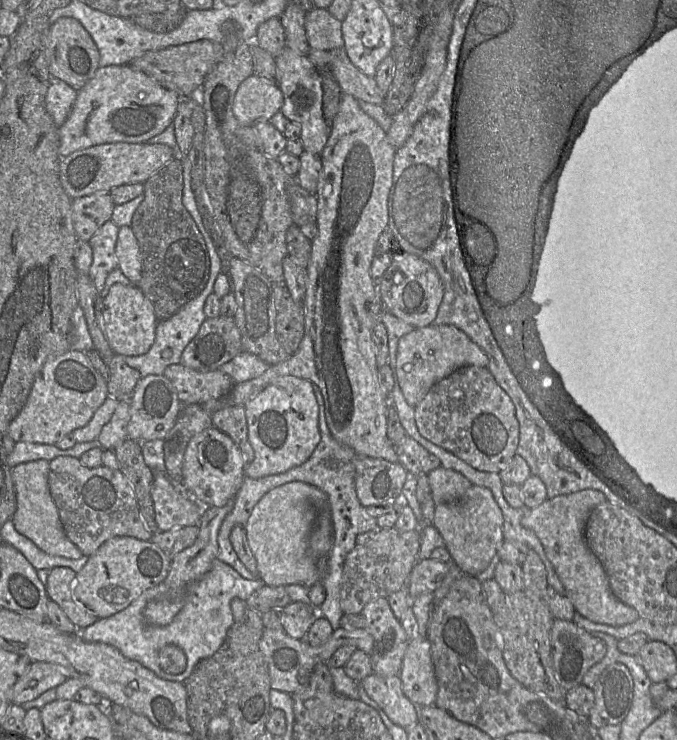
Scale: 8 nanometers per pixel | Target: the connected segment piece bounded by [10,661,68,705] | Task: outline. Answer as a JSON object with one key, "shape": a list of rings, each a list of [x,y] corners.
{"shape":[[[32,661],[11,688],[10,703],[22,705],[36,699],[47,690],[55,689],[67,678],[67,674],[53,663]]]}

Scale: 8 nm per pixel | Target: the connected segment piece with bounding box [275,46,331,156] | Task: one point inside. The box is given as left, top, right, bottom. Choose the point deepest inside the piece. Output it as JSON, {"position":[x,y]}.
{"position":[299,80]}

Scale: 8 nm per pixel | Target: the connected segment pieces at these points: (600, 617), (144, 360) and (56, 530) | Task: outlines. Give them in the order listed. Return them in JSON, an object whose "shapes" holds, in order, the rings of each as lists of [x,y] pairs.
{"shapes":[[[[581,490],[567,495],[546,499],[539,506],[526,509],[521,524],[531,530],[540,540],[546,557],[553,565],[564,594],[575,611],[588,620],[610,626],[624,626],[635,622],[639,615],[631,606],[620,601],[611,591],[607,574],[586,544],[584,531],[591,511],[606,501],[597,490]]],[[[183,157],[182,165],[184,179],[182,201],[183,205],[195,221],[199,231],[203,235],[203,238],[207,245],[211,260],[210,277],[203,291],[195,299],[186,303],[177,313],[175,313],[169,319],[158,321],[154,343],[152,344],[151,348],[147,353],[141,356],[126,356],[124,358],[126,364],[138,370],[142,377],[148,375],[163,375],[164,370],[169,365],[180,363],[184,349],[189,344],[189,342],[197,335],[202,323],[206,319],[206,315],[204,312],[205,301],[207,297],[214,292],[214,283],[218,274],[223,272],[223,262],[218,254],[217,247],[213,239],[211,238],[210,234],[208,233],[203,224],[202,217],[197,207],[196,199],[191,185],[191,164],[187,157]]],[[[47,460],[25,462],[11,469],[17,503],[11,521],[17,532],[30,539],[43,552],[52,556],[78,559],[82,557],[82,553],[64,532],[57,507],[49,491],[48,472],[49,462]]]]}

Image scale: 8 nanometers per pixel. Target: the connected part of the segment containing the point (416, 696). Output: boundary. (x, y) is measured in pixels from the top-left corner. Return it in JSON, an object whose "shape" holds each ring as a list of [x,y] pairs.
{"shape":[[[426,637],[409,639],[399,677],[403,693],[417,707],[436,703],[438,684]]]}

